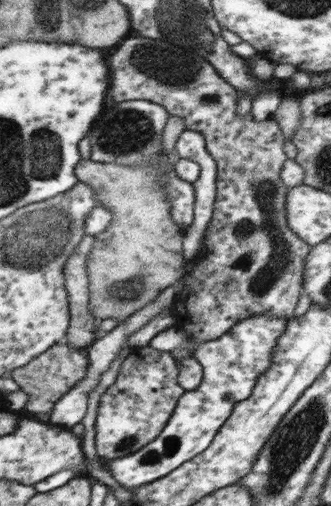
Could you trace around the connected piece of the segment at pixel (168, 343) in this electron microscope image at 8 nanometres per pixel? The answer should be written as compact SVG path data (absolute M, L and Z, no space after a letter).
M256 315L237 322L224 336L210 342L191 340L177 325L157 334L150 346L169 353L177 347L190 347L192 357L203 366L204 377L196 389L185 391L181 396L182 402L177 402L178 414L174 414L174 422L170 422L170 426L165 426L166 434L162 434L158 442L150 442L150 446L146 446L146 450L138 450L138 454L105 462L114 480L122 488L133 490L170 475L184 462L206 451L220 427L230 417L234 404L246 400L252 394L258 377L271 368L275 348L287 330L289 319L278 315Z

